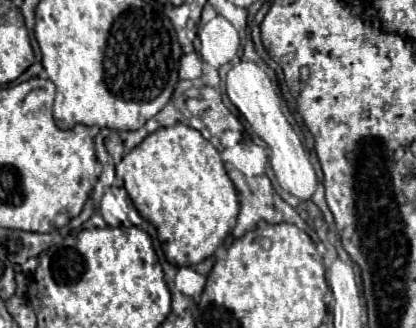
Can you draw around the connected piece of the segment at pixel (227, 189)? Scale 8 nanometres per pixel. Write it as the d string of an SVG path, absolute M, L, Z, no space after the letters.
M184 123L160 127L116 166L116 175L123 180L134 207L156 227L170 265L192 267L202 263L234 229L238 193L224 167L219 150L200 131Z

